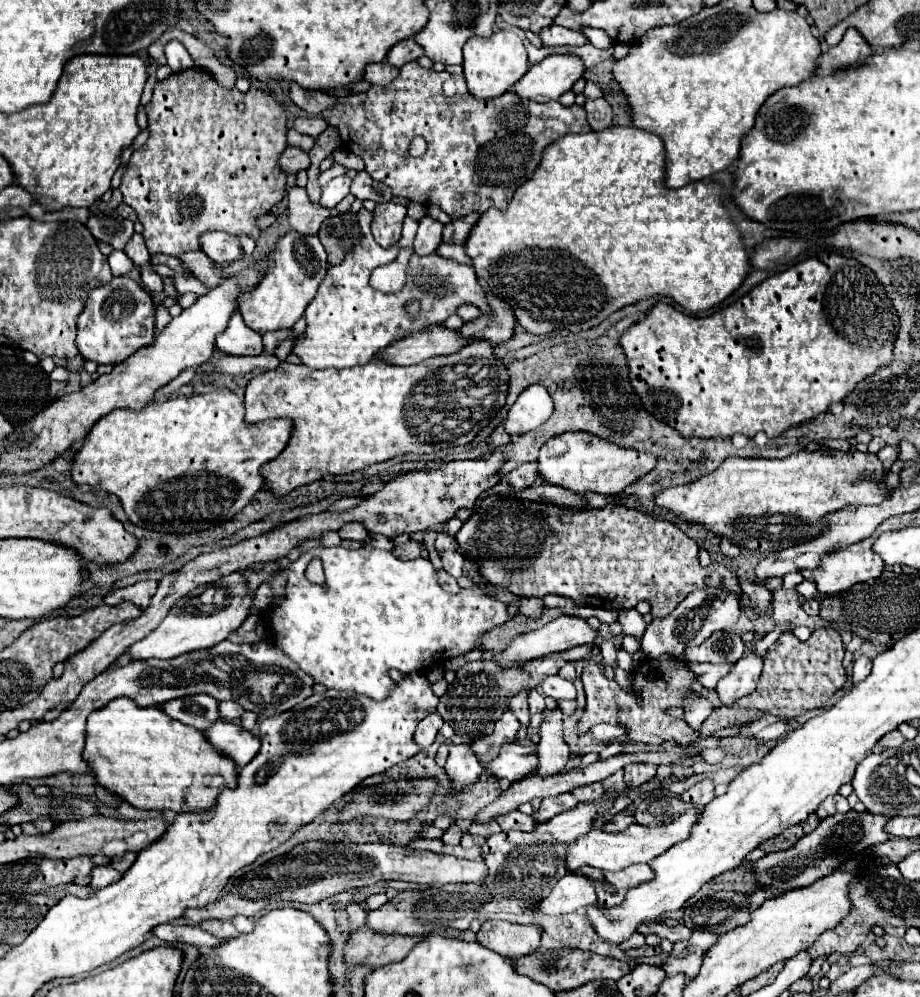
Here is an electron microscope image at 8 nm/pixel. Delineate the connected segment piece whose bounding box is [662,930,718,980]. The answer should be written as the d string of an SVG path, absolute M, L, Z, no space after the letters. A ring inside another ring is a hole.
M694 930L688 940L676 942L668 960L662 964L666 976L684 974L688 980L692 980L692 976L698 976L702 956L710 950L712 944L716 944L716 940L718 936L712 932Z

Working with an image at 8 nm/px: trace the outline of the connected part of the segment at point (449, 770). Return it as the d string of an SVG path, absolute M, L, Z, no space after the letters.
M468 744L450 746L450 756L448 756L444 770L452 782L450 794L462 792L466 786L474 784L482 774L482 766L478 762L478 756L470 750Z

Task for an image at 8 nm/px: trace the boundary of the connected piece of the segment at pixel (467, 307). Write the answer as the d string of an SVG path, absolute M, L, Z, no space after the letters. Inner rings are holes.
M464 304L464 306L460 306L458 308L458 312L456 312L460 318L462 318L462 322L466 324L466 322L472 322L472 320L476 320L478 316L480 316L480 310L476 308L476 306L472 306L472 304Z

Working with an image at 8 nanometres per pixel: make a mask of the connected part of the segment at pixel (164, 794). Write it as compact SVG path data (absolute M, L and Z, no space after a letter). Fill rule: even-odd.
M116 698L102 710L96 710L88 718L88 736L86 736L86 760L96 774L100 786L122 796L128 804L140 810L170 810L170 812L208 812L218 800L222 788L234 788L238 778L236 764L230 764L226 756L218 756L214 748L208 746L206 736L192 728L184 726L164 714L162 708L150 706L140 708L128 698Z

